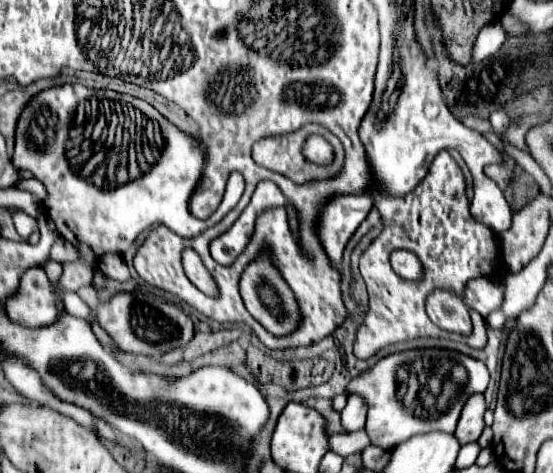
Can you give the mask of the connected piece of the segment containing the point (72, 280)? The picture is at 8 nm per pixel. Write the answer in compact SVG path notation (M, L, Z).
M68 263L68 265L64 265L64 271L62 271L62 277L58 283L62 287L66 287L68 291L78 291L80 287L90 285L92 277L94 277L94 273L86 263Z

